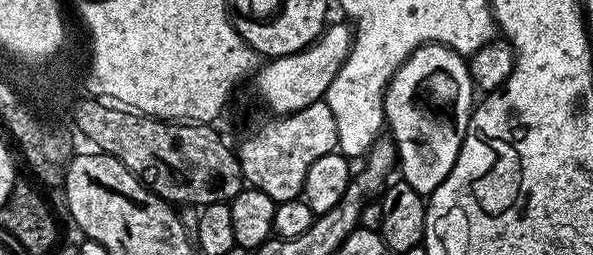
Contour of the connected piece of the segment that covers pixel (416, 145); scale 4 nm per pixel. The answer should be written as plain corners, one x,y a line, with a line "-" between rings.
426,43
418,48
403,63
388,82
384,98
384,122
390,132
390,138
396,145
398,171
401,171
403,182
408,183
419,195
429,196
454,169
454,161
460,152
464,134
468,128
468,119
474,110
474,84
465,56
444,47
441,43

